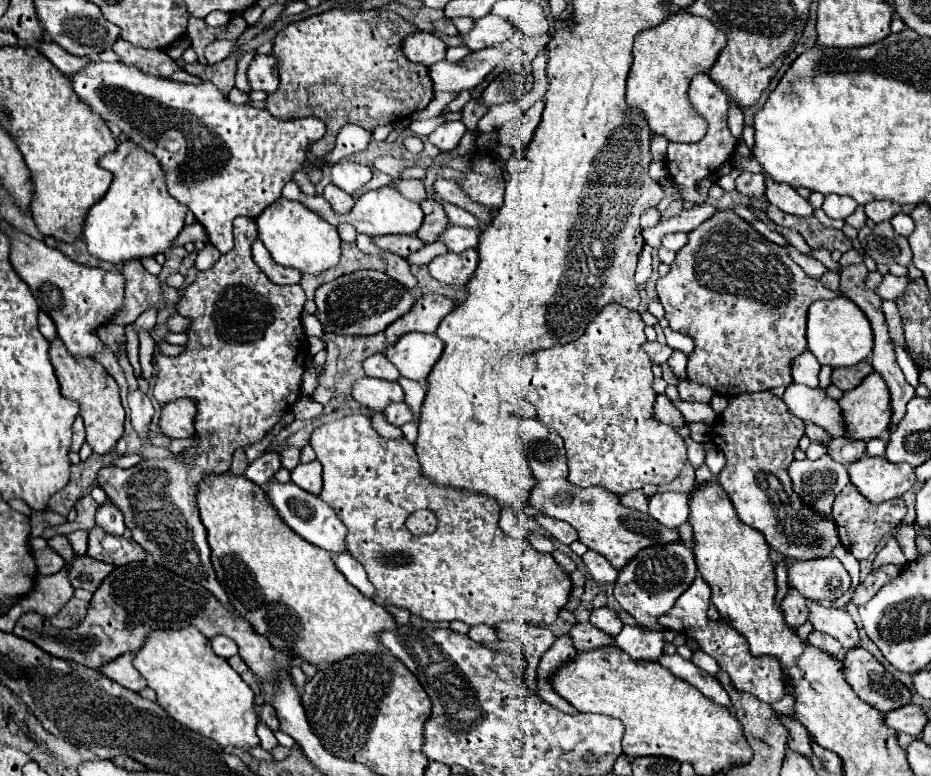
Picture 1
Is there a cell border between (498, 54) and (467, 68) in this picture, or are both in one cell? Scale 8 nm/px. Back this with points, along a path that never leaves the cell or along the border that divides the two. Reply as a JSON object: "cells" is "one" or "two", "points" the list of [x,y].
{"cells":"one","points":[[474,59]]}

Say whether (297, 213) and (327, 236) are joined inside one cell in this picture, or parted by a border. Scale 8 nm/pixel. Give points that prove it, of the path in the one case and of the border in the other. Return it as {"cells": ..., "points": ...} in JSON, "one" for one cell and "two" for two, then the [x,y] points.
{"cells":"one","points":[[305,215]]}

